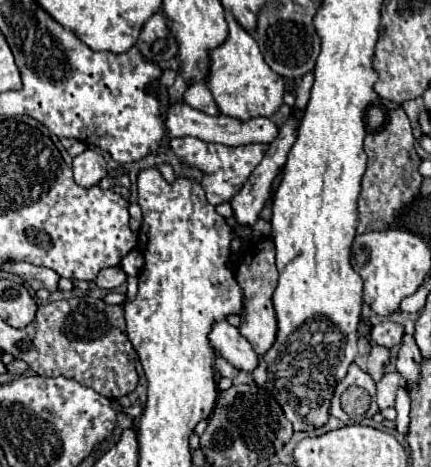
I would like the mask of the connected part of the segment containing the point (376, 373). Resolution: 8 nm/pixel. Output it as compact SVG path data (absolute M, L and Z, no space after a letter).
M370 342L370 352L368 352L368 374L374 378L374 382L378 382L386 370L386 366L390 364L392 354L390 348L380 346L376 342Z

